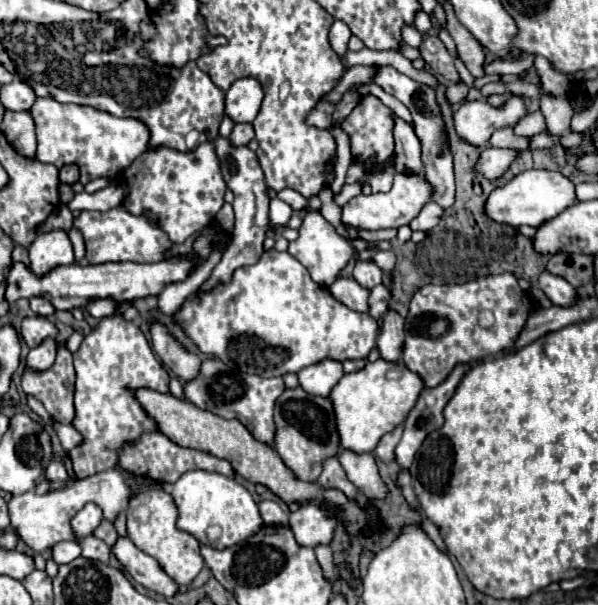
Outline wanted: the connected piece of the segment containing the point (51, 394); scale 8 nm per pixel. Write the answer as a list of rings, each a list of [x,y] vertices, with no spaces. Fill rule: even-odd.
[[[60,346],[56,362],[50,370],[40,374],[30,370],[24,372],[22,388],[28,396],[38,398],[56,422],[72,424],[76,418],[74,378],[76,372],[72,366],[72,354],[66,346]]]

